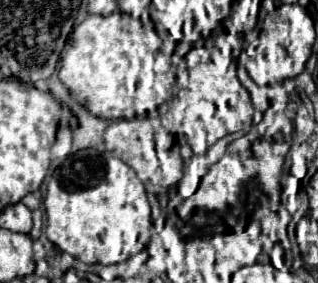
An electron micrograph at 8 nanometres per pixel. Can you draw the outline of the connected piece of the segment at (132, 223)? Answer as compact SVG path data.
M83 149L69 155L51 175L45 195L45 235L83 263L115 265L143 251L151 237L151 209L135 171L111 153Z

